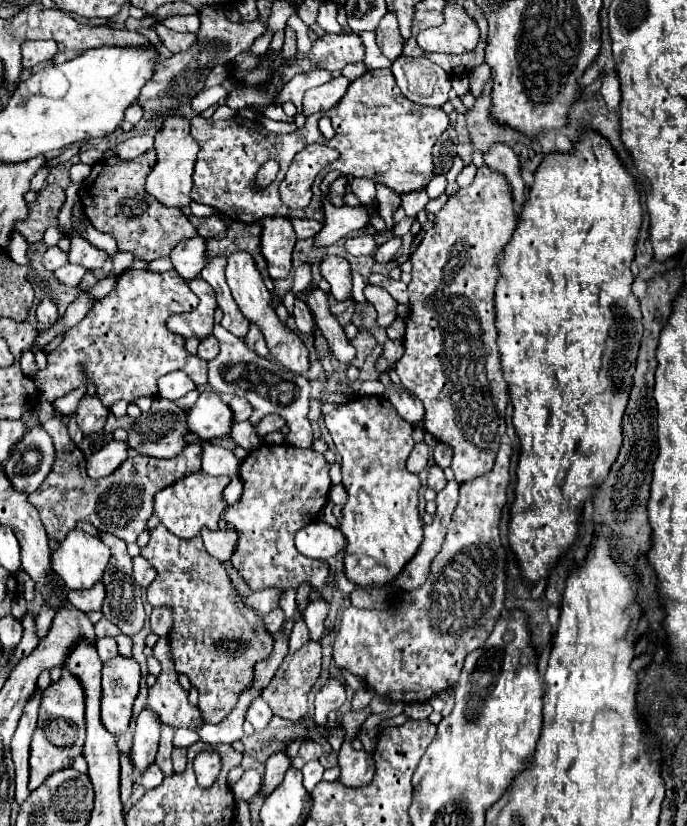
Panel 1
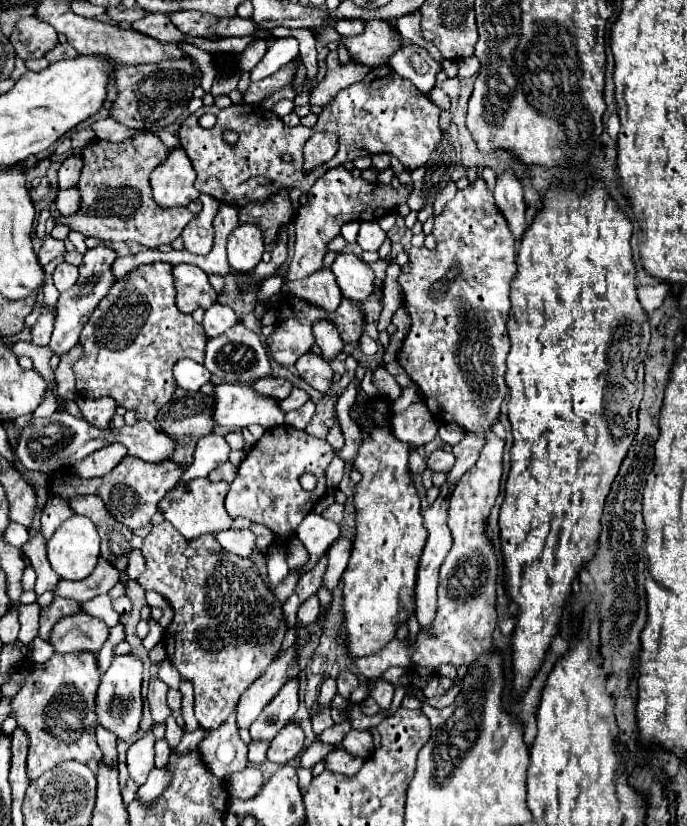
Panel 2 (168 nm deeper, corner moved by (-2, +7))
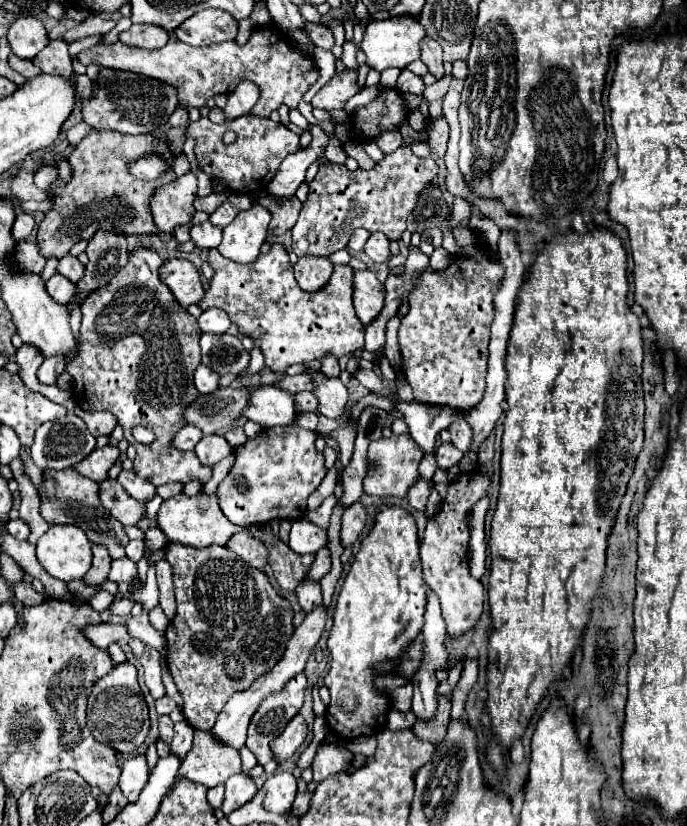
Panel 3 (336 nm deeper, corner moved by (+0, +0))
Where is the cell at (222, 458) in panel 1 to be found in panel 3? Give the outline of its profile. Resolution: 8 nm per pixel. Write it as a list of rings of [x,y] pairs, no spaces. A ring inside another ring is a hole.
[[[205,435],[195,445],[195,455],[203,465],[209,465],[209,467],[225,459],[229,453],[231,453],[231,447],[223,435]]]

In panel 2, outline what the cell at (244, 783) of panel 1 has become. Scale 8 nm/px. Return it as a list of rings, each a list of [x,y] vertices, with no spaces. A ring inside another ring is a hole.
[[[247,766],[245,770],[233,774],[229,778],[229,792],[237,798],[253,798],[261,786],[263,786],[263,776],[257,766]]]

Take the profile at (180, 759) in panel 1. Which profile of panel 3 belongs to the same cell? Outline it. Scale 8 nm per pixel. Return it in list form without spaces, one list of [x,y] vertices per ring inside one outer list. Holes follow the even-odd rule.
[[[165,715],[165,717],[159,717],[159,731],[161,731],[161,739],[171,745],[171,739],[173,739],[173,721]]]

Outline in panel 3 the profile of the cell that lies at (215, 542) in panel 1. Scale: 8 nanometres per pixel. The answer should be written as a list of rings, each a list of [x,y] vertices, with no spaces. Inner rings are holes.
[[[247,531],[233,535],[227,543],[227,549],[231,549],[233,553],[237,553],[241,559],[245,559],[249,565],[255,565],[257,569],[263,569],[267,565],[265,545],[257,537],[249,535]]]

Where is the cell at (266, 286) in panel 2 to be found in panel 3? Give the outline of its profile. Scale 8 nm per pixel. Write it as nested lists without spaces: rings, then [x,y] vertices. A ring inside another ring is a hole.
[[[207,309],[203,311],[203,315],[199,317],[199,327],[203,333],[215,333],[215,335],[223,335],[229,331],[231,327],[231,319],[223,309]]]

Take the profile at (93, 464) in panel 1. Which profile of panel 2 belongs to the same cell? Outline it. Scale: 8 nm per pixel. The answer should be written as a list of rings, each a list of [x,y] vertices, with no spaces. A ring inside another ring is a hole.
[[[109,444],[93,454],[89,454],[87,458],[83,458],[81,462],[77,462],[73,466],[73,472],[79,478],[95,478],[95,476],[105,476],[109,474],[127,454],[127,448],[123,444]]]

